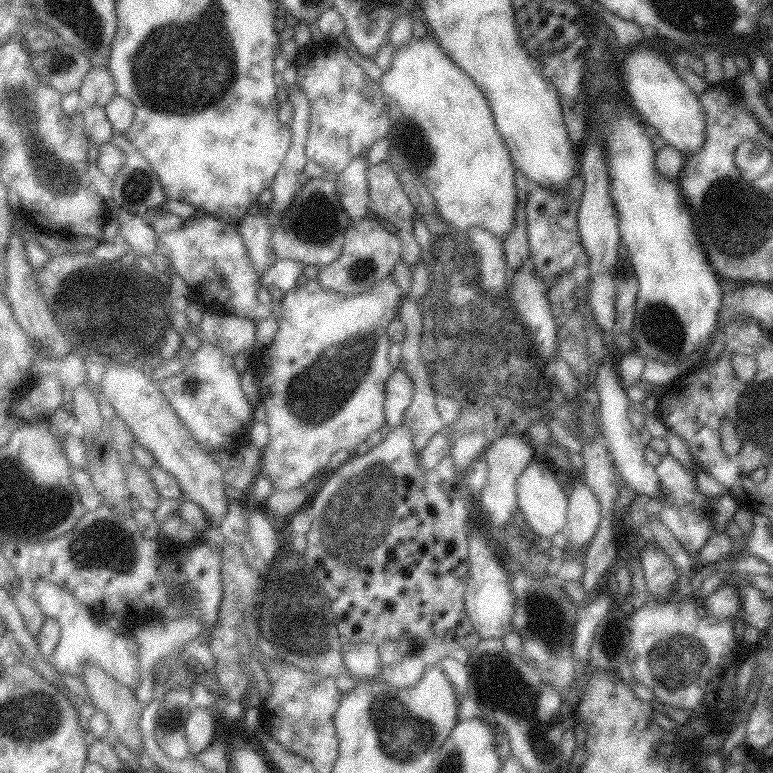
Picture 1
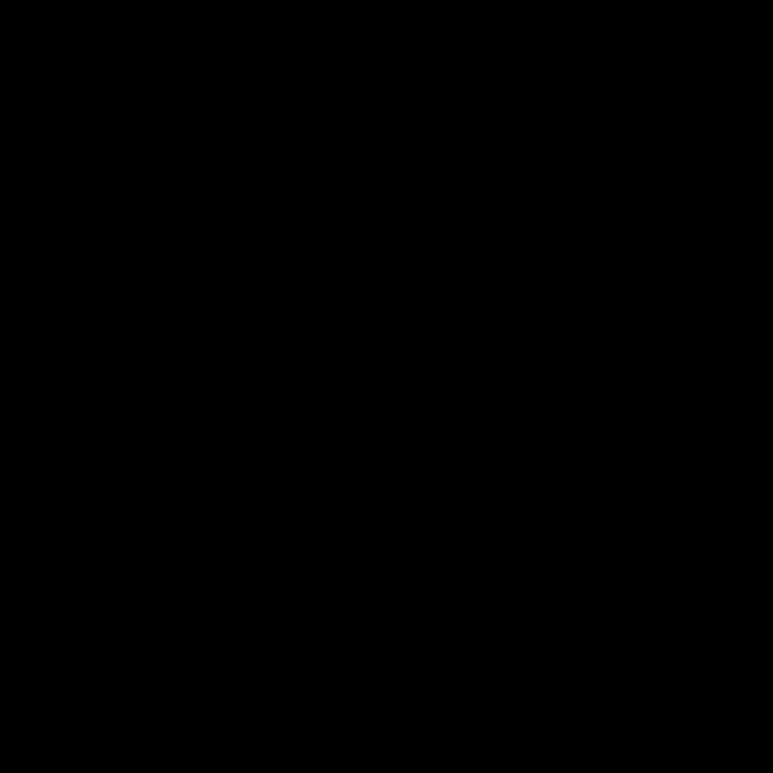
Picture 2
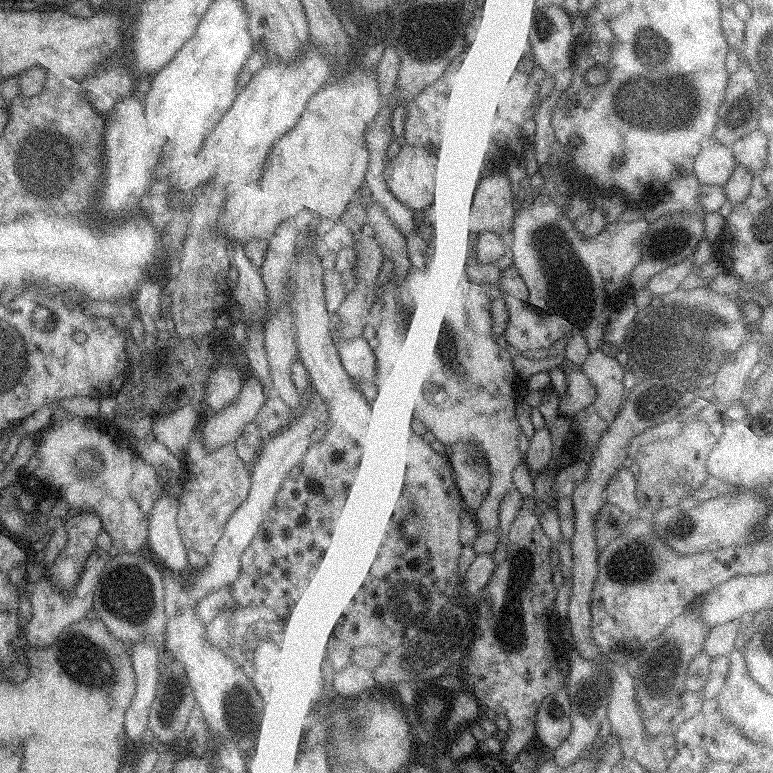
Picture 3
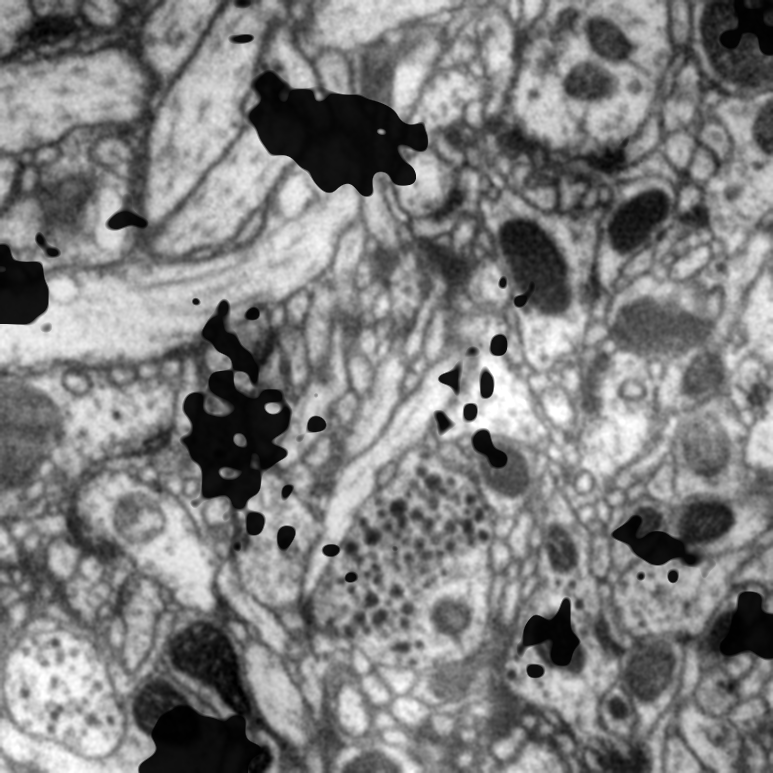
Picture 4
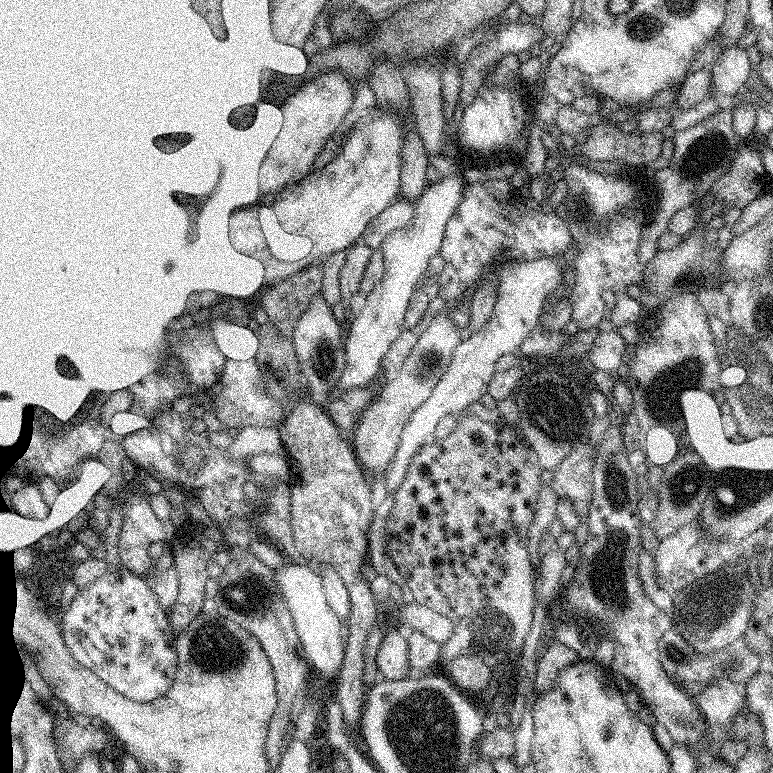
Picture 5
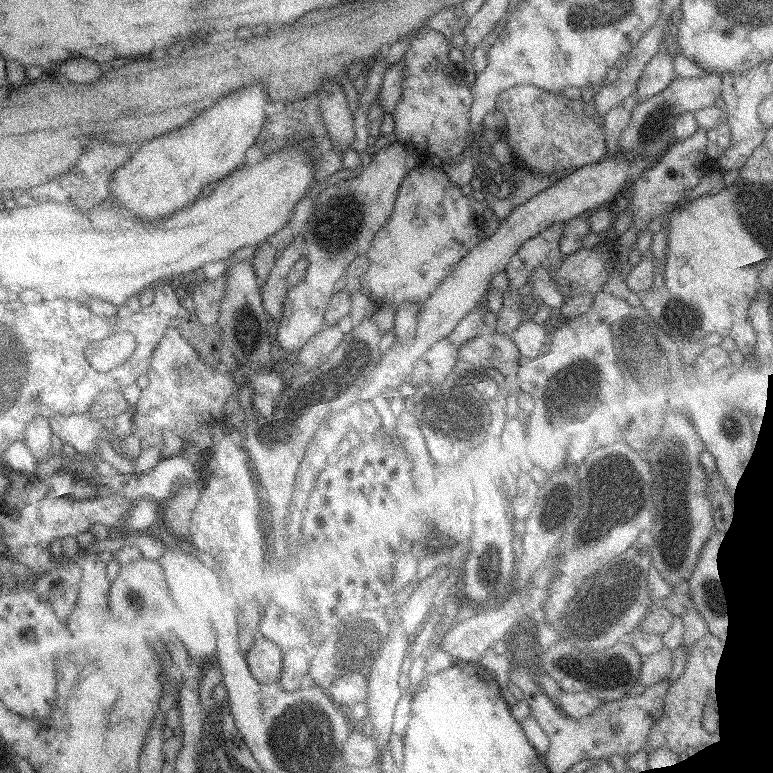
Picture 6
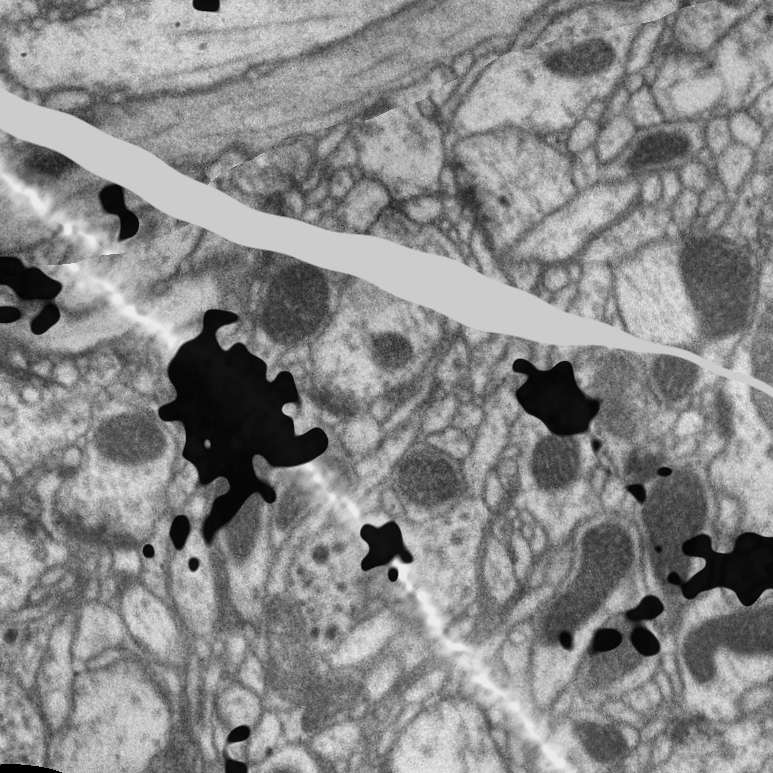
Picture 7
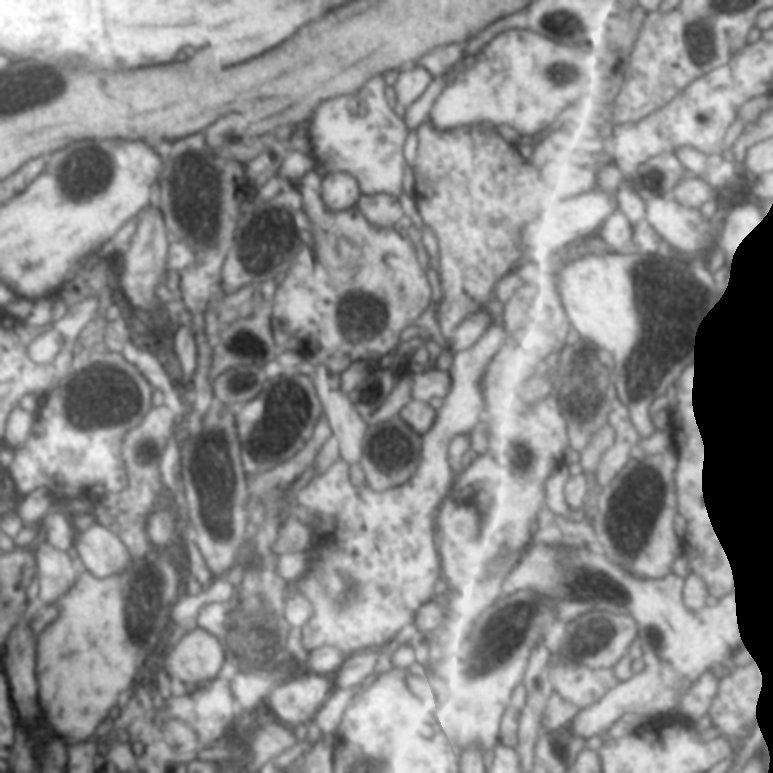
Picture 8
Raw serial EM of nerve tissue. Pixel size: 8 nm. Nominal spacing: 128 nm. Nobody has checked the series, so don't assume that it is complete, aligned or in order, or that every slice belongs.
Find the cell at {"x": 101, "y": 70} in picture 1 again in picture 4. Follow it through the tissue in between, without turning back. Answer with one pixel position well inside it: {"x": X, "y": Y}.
{"x": 709, "y": 135}

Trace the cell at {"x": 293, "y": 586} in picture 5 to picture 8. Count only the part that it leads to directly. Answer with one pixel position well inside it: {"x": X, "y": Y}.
{"x": 100, "y": 552}

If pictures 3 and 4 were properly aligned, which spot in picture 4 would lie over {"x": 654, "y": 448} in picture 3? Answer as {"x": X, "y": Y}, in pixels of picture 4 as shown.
{"x": 685, "y": 439}

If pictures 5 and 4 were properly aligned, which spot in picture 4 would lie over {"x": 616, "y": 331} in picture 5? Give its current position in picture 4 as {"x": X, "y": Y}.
{"x": 560, "y": 383}

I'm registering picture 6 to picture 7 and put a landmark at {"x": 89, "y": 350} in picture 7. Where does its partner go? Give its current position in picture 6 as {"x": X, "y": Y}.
{"x": 150, "y": 282}

